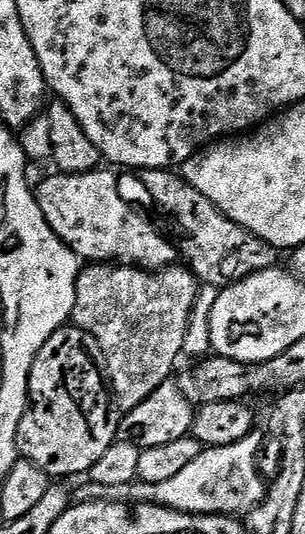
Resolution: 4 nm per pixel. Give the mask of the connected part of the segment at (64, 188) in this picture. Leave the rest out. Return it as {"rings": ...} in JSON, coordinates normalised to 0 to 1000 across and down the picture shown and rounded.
{"rings":[[[318,318],[282,326],[180,326],[157,330],[128,346],[115,346],[118,376],[177,438],[203,446],[275,491],[377,491],[384,494],[426,494],[449,502],[508,506],[518,502],[561,502],[580,493],[584,464],[564,457],[469,404],[443,397],[413,376],[393,369],[393,352],[380,346],[380,330],[367,322]]]}

